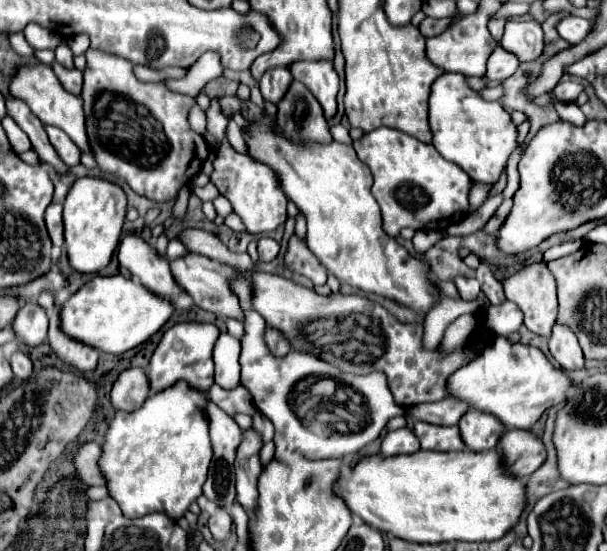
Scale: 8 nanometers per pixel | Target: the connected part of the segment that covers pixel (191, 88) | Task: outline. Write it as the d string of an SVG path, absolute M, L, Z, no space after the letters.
M207 51L203 53L187 71L187 77L183 79L169 79L165 81L169 89L189 95L189 97L197 97L199 91L213 79L223 75L223 67L221 67L221 57L215 51Z

